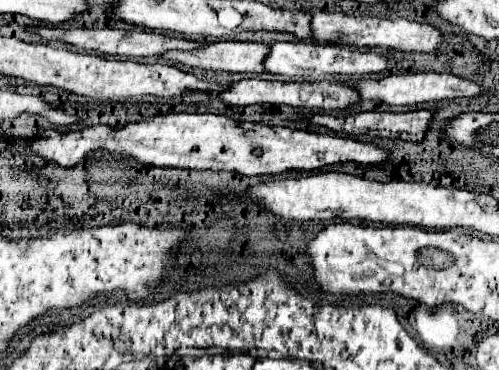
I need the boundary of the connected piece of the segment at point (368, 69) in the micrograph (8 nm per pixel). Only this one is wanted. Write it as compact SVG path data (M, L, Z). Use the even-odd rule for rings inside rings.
M284 41L284 43L274 43L270 47L270 55L264 61L264 67L268 73L278 73L286 75L290 79L312 79L320 75L374 75L374 73L384 73L388 69L388 59L382 53L376 51L350 51L338 45L318 45L314 41Z

